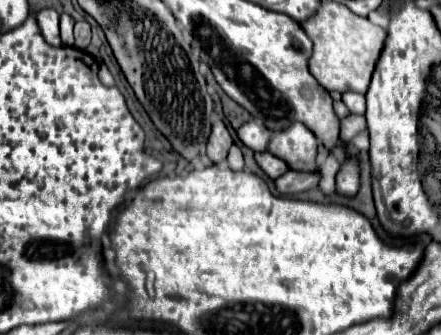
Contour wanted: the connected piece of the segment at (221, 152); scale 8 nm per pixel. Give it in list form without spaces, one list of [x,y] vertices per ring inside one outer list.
[[[221,120],[213,122],[211,136],[209,136],[209,142],[207,142],[207,156],[209,156],[215,164],[225,162],[231,142],[233,142],[233,140],[231,140],[231,134],[229,134],[227,126],[225,126]]]

